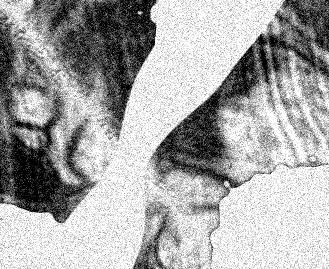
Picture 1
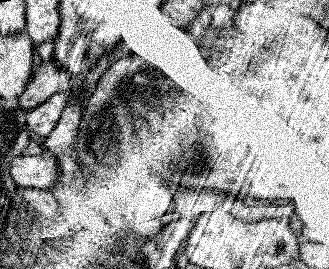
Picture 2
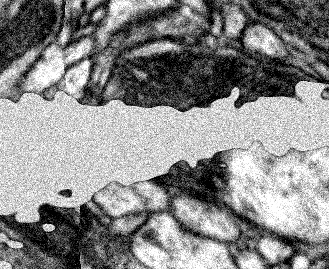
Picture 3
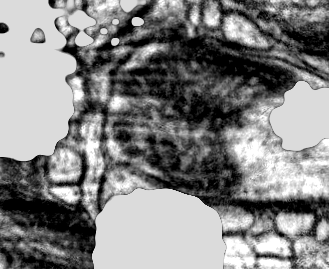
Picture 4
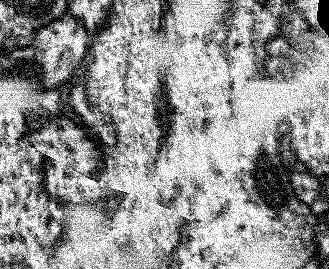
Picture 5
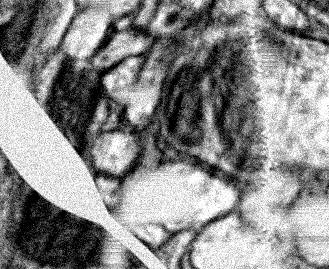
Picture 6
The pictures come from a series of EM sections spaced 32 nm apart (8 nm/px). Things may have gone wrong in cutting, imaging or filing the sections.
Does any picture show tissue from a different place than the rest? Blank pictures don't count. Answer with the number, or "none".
5

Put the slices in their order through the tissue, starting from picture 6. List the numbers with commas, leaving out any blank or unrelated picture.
6, 2, 1, 4, 3

